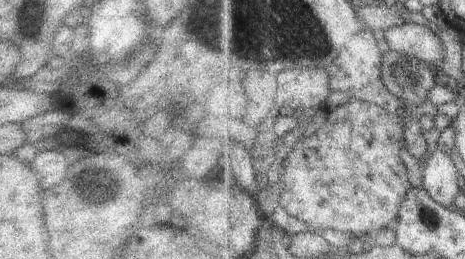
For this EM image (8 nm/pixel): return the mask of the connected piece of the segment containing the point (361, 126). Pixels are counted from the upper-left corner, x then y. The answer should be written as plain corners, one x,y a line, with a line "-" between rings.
351,98
338,107
330,108
325,123
314,133
306,133
305,140
285,155
278,187
283,190
281,184
285,184
280,205
291,216
307,221
313,228
319,225
321,228
350,232
360,237
374,235
398,218
407,193
413,186
402,159
405,135
406,124
402,116
378,104

